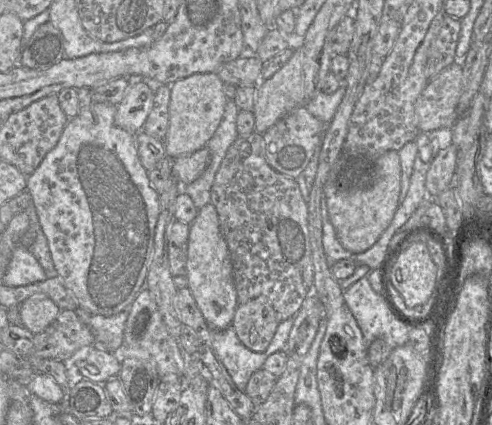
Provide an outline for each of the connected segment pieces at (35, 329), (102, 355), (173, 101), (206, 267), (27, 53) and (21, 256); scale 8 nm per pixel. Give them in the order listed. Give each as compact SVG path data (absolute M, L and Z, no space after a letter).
M32 295L19 305L20 324L36 335L44 331L61 309L46 295Z
M93 346L81 348L68 360L75 363L82 380L98 384L118 378L121 369L120 362L113 353Z
M215 72L195 73L171 84L166 156L175 159L190 155L207 145L223 119L229 100L223 91L223 84Z
M212 203L202 207L190 224L187 278L188 288L210 329L225 330L231 326L238 306L237 292L229 250Z
M50 21L40 25L22 50L19 65L45 70L65 57L64 39Z
M18 245L11 256L2 284L5 286L27 286L48 279L34 255L24 246Z

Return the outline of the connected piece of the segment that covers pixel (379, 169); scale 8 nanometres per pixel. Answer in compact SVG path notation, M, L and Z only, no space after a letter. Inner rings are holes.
M389 150L379 155L374 162L374 171L367 185L341 187L337 178L325 183L325 198L330 222L341 245L358 254L372 247L389 226L398 208L401 184L401 166L398 151Z

